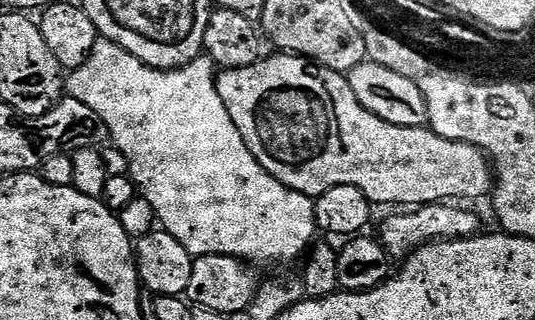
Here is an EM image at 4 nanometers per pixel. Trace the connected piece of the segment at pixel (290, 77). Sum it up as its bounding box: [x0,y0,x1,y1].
[215,55,494,206]

